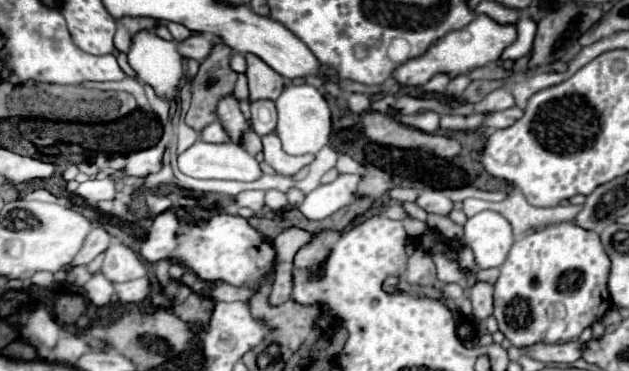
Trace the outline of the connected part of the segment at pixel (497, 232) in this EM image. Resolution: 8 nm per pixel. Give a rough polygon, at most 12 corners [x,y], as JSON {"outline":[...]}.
{"outline":[[482,211],[464,225],[478,269],[500,267],[514,243],[510,223]]}

